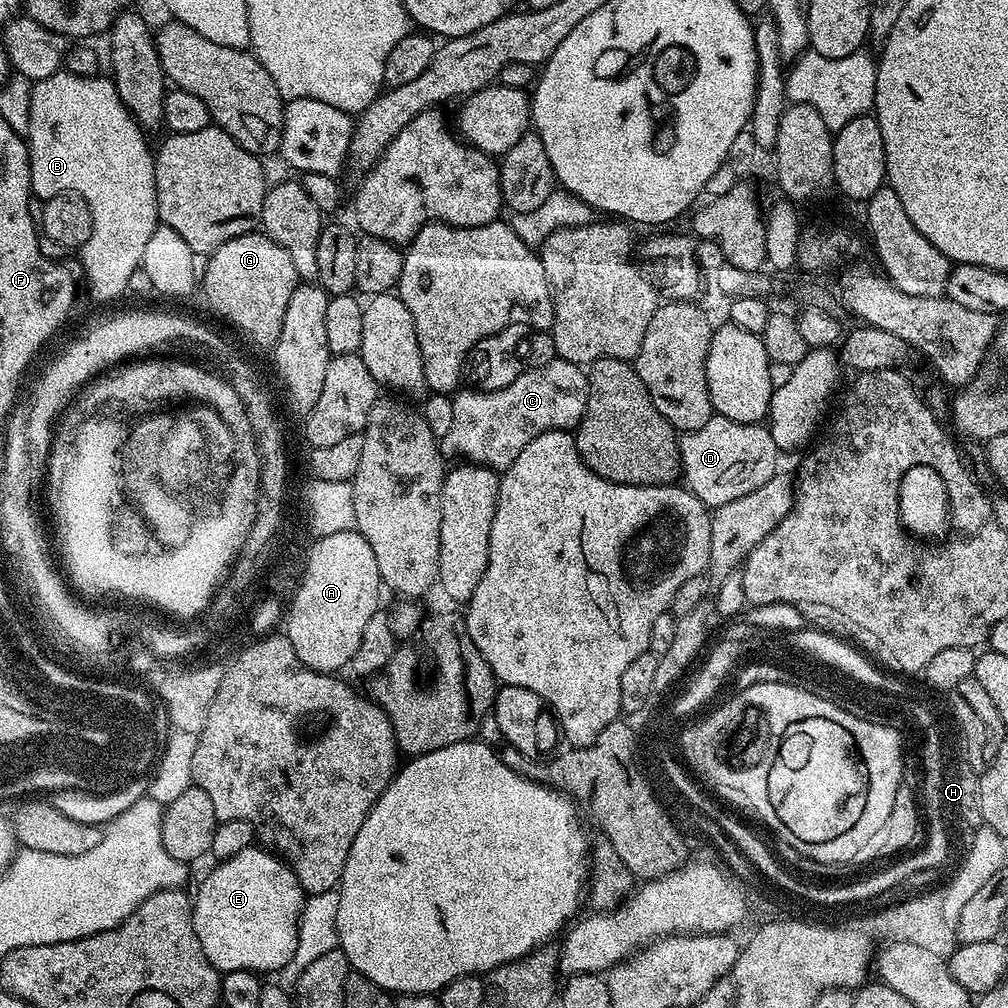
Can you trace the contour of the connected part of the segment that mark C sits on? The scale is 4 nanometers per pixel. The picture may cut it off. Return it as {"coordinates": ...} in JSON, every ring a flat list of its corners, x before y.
{"coordinates":[[557,358,541,368,521,372,510,386,493,392,464,391,452,396,454,419,442,437,443,451,470,464,503,470,538,434,572,430,579,425,588,401,588,373,579,364]]}

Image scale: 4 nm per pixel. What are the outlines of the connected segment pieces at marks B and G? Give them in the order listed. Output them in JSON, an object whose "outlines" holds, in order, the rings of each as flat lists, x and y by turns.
{"outlines":[[[61,70,48,78,35,81,30,94,30,126,26,133,28,165,32,179,32,196,43,202,60,192,76,192,85,199,87,215,93,220,90,238,79,249,88,279,88,296,100,304,108,304,128,292,130,274,143,268,150,278,153,293,164,296,188,296,198,288,197,257,185,240,170,226,158,223,156,201,156,157,148,149,145,129,133,118,118,98,116,85,107,75,79,76]],[[253,230,222,242,207,260,208,265,202,268,202,292,204,288,209,306,229,320,241,337,251,334,263,342,275,340,282,318,286,318,286,306,290,306,290,294,294,294,298,283,290,254,263,231]]]}

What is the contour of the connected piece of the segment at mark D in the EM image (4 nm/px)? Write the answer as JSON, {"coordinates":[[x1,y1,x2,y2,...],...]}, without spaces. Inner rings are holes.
{"coordinates":[[713,415,706,426,683,433,679,442,683,483,712,510,742,498,742,494,750,494,750,490,758,490,778,470,778,449,763,423,739,424,725,416]]}

